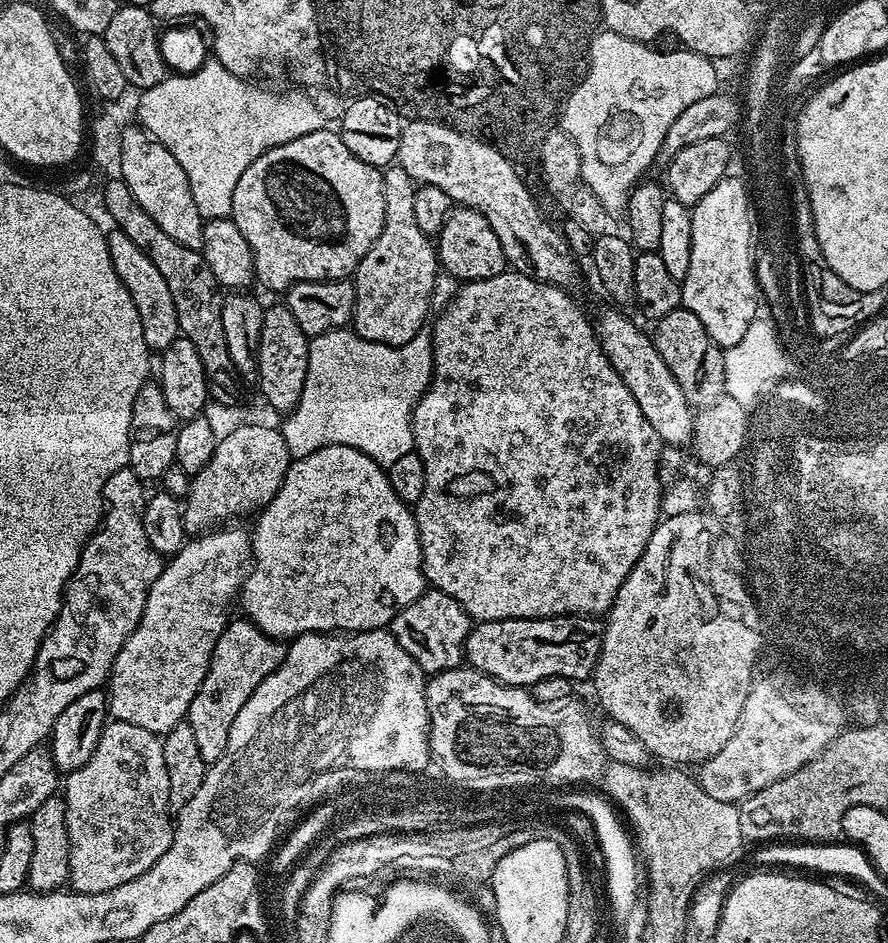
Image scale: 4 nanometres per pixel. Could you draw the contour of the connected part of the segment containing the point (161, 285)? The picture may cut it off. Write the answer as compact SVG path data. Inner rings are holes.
M116 227L106 239L110 250L110 262L114 262L114 270L122 286L126 286L142 318L142 338L153 353L163 353L164 349L170 346L170 342L174 342L177 336L181 335L178 310L174 310L174 297L170 295L170 286L166 286L166 278L162 278L158 266L154 266L154 262L150 262L150 258L146 258L146 254L142 254L142 250L138 250L138 246L134 246L134 242L130 242L130 238L126 238L126 234L122 234L120 228Z

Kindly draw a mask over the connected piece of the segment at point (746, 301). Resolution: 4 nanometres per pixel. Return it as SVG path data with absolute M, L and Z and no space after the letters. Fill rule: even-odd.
M729 174L723 180L718 182L718 186L714 186L714 190L710 190L710 194L706 194L706 198L702 198L696 204L691 205L692 209L692 249L690 250L690 270L686 270L686 278L680 285L680 298L683 307L691 310L694 314L698 314L698 322L702 322L702 326L706 326L706 334L709 341L725 350L740 344L746 339L751 324L758 320L756 315L756 296L758 300L758 281L756 278L756 265L754 263L754 255L752 256L752 216L748 213L748 204L750 208L750 188L749 185L743 184L735 174Z

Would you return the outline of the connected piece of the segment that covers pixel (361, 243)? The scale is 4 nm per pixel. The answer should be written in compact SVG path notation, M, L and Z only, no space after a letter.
M324 127L316 132L294 138L293 141L286 142L284 145L268 148L262 153L238 179L238 184L234 189L230 219L238 226L238 230L242 230L242 238L246 238L246 242L250 246L256 267L255 279L261 280L266 287L284 294L289 288L293 288L302 282L342 280L355 273L356 267L362 262L362 258L368 253L370 246L374 246L378 234L382 234L382 226L384 225L384 173L381 169L362 162L362 158L350 154L350 150L346 150L346 142L342 142L339 131L332 130L330 132L327 127Z

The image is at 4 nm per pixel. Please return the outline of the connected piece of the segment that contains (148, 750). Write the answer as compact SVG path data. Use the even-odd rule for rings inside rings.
M112 720L105 724L102 734L98 738L98 746L94 754L90 754L90 762L78 770L67 773L65 782L62 784L62 795L66 806L66 822L68 823L68 878L67 883L71 891L85 892L86 894L102 894L102 890L114 890L114 886L122 886L150 870L172 841L172 829L174 827L173 817L170 815L168 803L170 802L170 774L166 774L166 758L162 758L163 739L157 733L150 730L142 730L142 726L134 726L130 722Z

